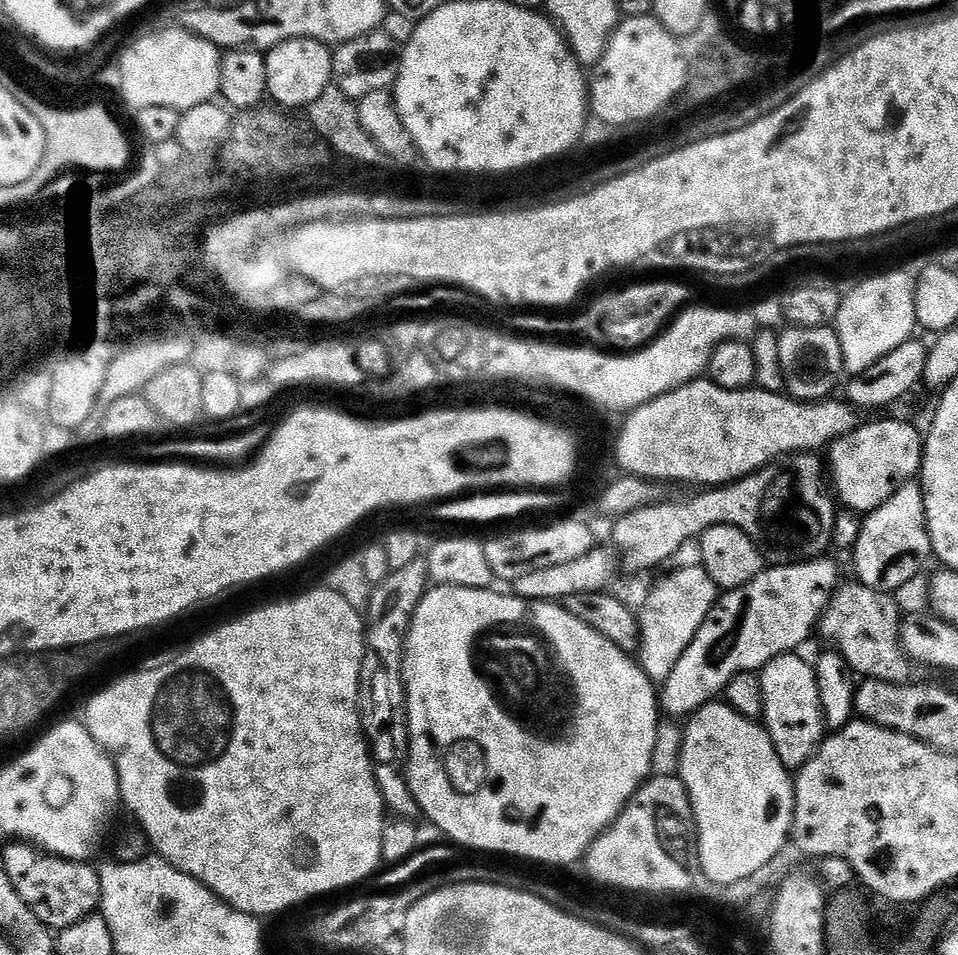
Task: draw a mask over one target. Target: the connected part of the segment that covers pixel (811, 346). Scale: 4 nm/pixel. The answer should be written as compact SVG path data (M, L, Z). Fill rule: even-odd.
M785 327L785 332L775 341L778 346L780 369L784 371L787 395L797 400L827 400L846 376L846 353L840 333L835 327L794 328Z

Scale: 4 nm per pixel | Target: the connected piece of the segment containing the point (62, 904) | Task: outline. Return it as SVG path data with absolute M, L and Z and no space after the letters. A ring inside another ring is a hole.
M12 842L2 862L22 898L31 905L41 921L53 930L74 926L101 907L100 874L93 865L79 860L63 860L27 842Z

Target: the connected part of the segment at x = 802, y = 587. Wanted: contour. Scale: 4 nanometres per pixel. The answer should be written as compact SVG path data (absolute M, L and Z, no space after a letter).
M829 558L803 560L801 564L777 564L765 567L746 586L733 588L721 595L710 610L706 622L694 634L694 642L686 646L686 654L678 658L678 666L662 682L658 692L658 703L665 713L672 716L691 718L699 708L713 703L728 691L728 683L743 672L759 673L774 658L787 656L800 650L800 647L817 631L820 617L823 616L836 589L842 583L840 568Z

